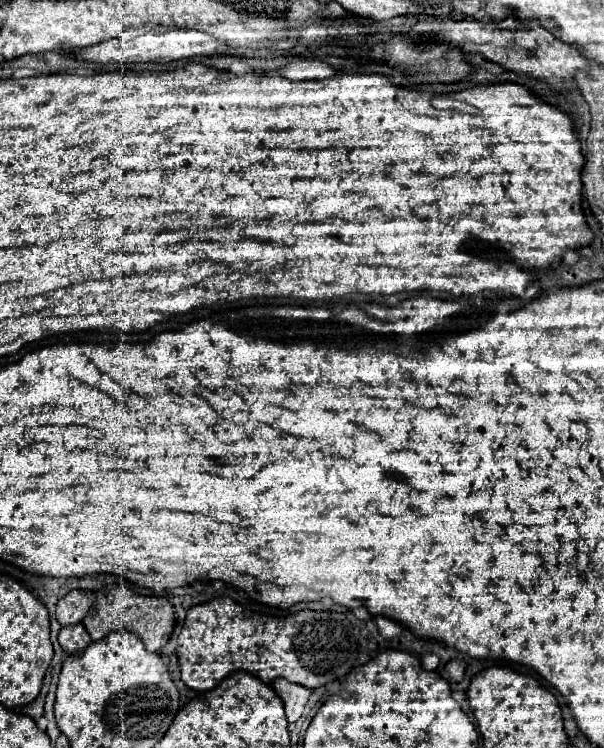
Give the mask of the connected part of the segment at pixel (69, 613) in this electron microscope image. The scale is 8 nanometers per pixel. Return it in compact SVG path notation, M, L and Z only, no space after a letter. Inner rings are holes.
M76 589L76 591L70 591L66 597L62 597L58 601L58 607L56 607L56 617L60 621L60 625L76 625L80 623L86 613L90 609L90 599L84 591Z

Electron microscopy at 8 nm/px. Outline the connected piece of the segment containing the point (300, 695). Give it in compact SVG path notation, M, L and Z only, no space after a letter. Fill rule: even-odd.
M276 679L272 683L274 691L278 693L278 697L282 699L284 703L284 709L286 709L286 717L288 717L288 723L296 723L302 715L302 709L310 697L310 689L308 687L302 687L302 685L296 685L296 683L290 683L286 679Z

